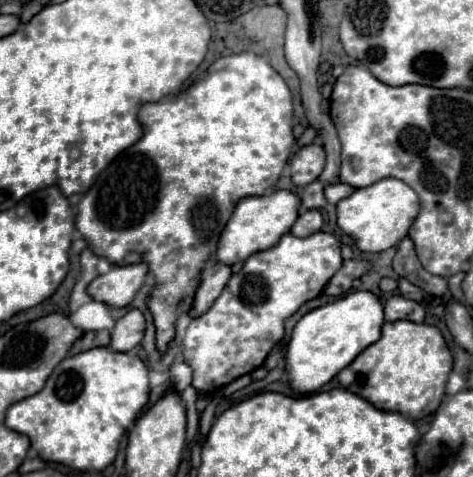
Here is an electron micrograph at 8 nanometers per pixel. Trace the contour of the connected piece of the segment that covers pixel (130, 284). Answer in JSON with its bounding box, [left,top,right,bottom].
[86,262,148,308]

